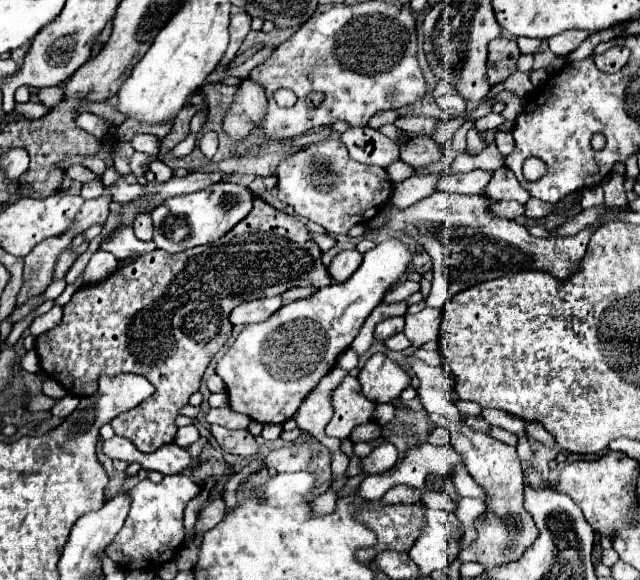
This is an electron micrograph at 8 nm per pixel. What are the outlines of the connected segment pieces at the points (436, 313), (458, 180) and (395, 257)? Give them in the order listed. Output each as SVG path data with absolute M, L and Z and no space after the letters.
M425 307L415 315L405 315L404 334L411 339L412 345L419 348L423 344L438 340L441 311Z
M475 169L465 175L449 173L439 181L437 189L445 191L445 193L467 193L467 195L481 193L487 187L487 183L491 181L491 175L493 173L485 171L485 169Z
M389 237L363 255L359 271L347 283L323 287L309 299L283 305L267 321L247 325L215 369L227 385L231 409L259 423L291 419L309 391L335 367L339 355L351 347L363 321L407 271L409 263L409 245Z

